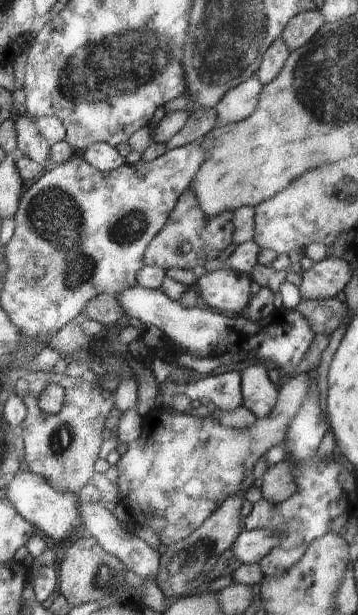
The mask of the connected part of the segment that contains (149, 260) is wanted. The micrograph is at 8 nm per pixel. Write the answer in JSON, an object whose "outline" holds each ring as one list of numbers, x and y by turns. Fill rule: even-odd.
{"outline":[[188,188,177,201,176,207,171,211,163,229,149,243,144,254,143,265,145,267,157,265,163,270,170,268,193,270,204,258,219,254,232,244,232,220,233,213,231,211,223,211,215,217,205,217,205,213,199,209,193,189],[185,241,191,241,193,245,187,254,183,254,181,251,181,245]]}

